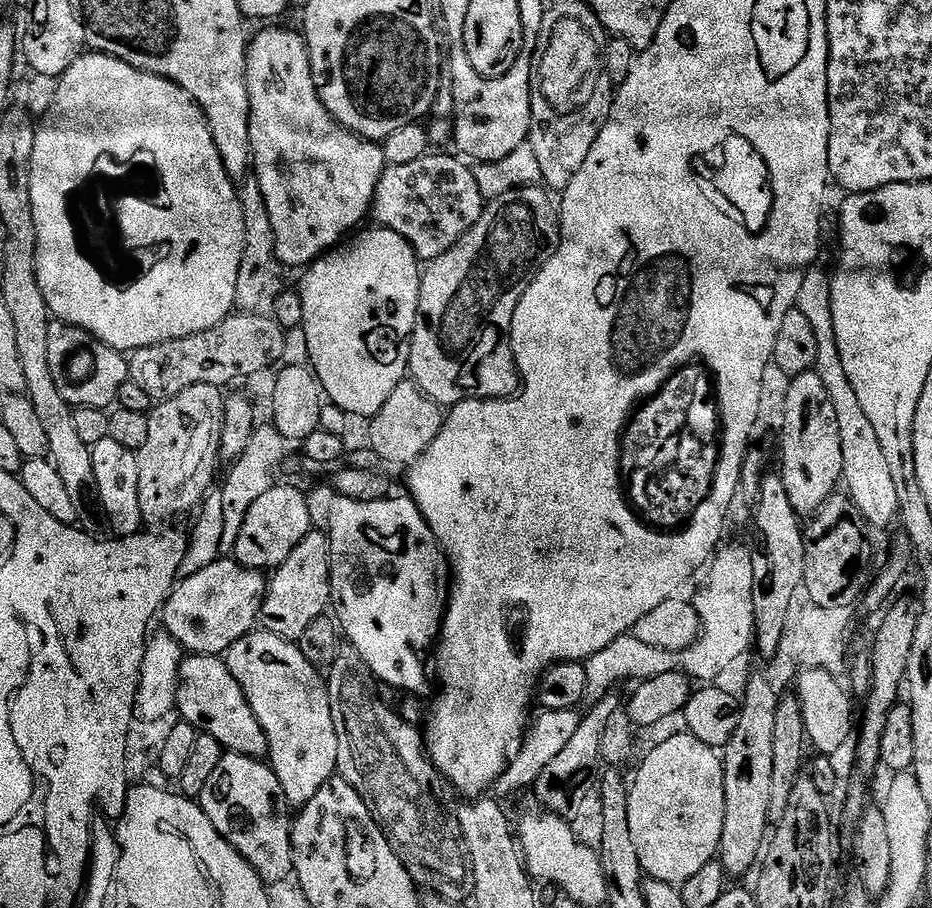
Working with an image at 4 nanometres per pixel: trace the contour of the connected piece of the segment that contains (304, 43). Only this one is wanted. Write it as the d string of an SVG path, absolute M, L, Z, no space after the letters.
M264 26L260 33L255 33L254 39L248 46L248 93L252 103L252 121L250 122L250 138L252 139L252 151L254 153L254 175L262 179L264 191L268 193L266 201L271 204L273 232L276 235L276 254L281 265L285 269L300 268L311 265L320 259L329 250L335 249L341 243L340 239L363 218L368 216L376 199L377 189L381 186L386 169L384 149L379 143L365 140L363 136L356 135L349 128L343 128L328 110L322 98L316 75L312 73L312 55L308 52L308 41L299 31L291 32L288 28L272 28L276 26Z

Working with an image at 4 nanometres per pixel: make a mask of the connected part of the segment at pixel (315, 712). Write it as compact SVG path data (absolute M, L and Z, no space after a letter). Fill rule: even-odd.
M265 628L253 630L242 637L230 649L227 663L234 678L242 686L268 739L268 762L283 788L284 796L293 809L307 807L318 790L335 775L338 760L337 727L334 726L325 675L321 669L313 666L295 641L287 640Z

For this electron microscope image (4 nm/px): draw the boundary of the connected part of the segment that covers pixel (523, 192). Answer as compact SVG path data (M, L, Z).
M529 186L502 194L487 203L468 235L423 269L416 335L410 346L408 371L416 387L439 406L461 404L464 400L508 398L517 391L518 369L512 355L514 310L518 310L522 294L536 280L542 266L559 256L561 246L560 236L553 235L558 224L558 208L547 194L543 187Z

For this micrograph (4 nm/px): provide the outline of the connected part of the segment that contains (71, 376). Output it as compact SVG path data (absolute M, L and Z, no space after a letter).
M64 326L53 331L50 338L50 362L53 373L63 370L68 375L66 399L69 405L81 408L111 409L120 399L120 391L129 383L130 373L125 353L106 346L101 340L91 336L85 328Z

